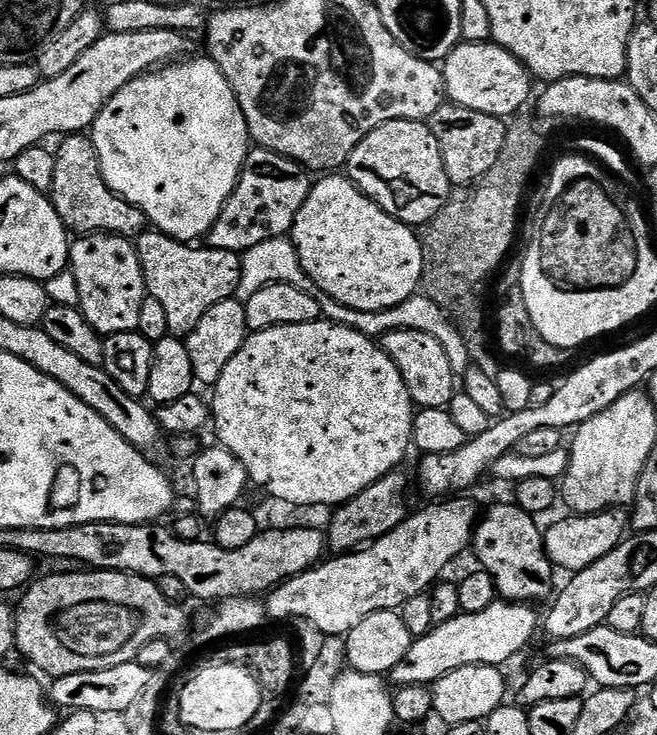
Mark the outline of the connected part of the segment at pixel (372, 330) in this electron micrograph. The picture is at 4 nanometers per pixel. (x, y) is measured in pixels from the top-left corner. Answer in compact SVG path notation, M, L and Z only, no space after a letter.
M317 289L314 295L319 304L321 315L325 320L356 329L375 340L383 338L386 333L394 330L421 330L423 333L430 334L432 338L442 342L442 346L446 350L446 356L450 360L451 369L454 370L456 375L462 376L471 367L469 351L465 342L462 341L461 334L458 333L457 328L454 327L445 312L429 296L423 294L411 296L406 302L399 303L398 306L391 307L390 310L358 311L352 307L346 307L344 303L338 303L336 299L330 298L328 294L320 289Z

